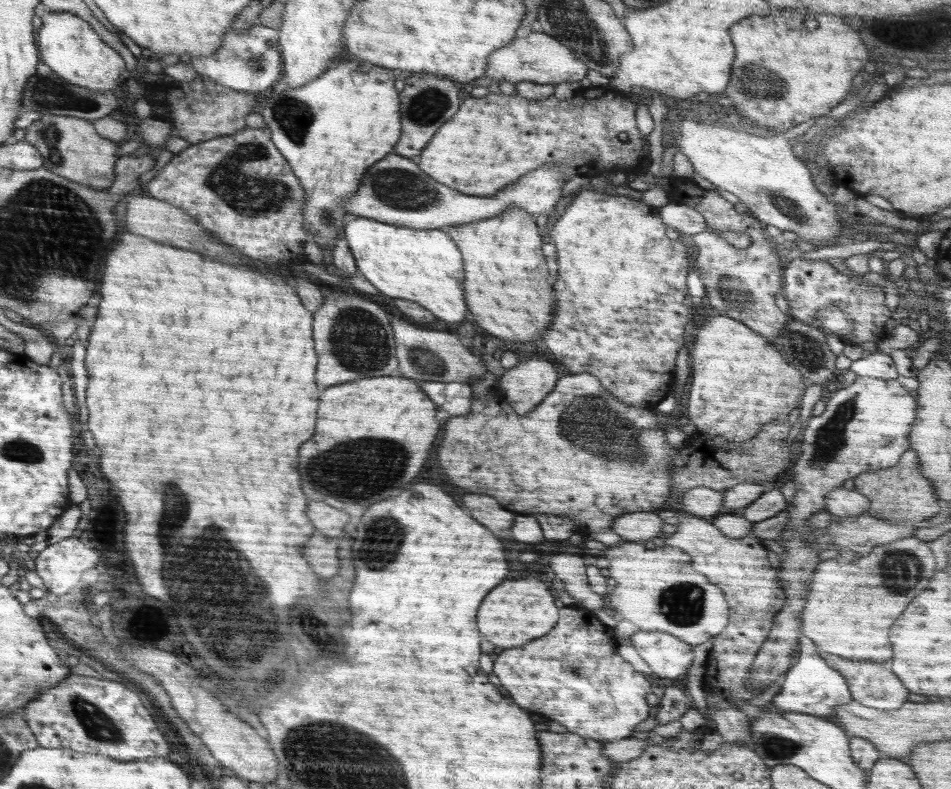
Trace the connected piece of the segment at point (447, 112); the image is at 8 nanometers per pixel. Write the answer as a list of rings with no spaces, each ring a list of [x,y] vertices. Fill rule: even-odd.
[[[427,73],[407,74],[403,79],[405,87],[399,93],[402,128],[400,140],[393,150],[404,158],[416,158],[422,152],[422,148],[430,142],[430,138],[436,134],[436,130],[446,120],[450,120],[459,109],[461,105],[459,84],[447,77],[436,77]],[[424,120],[430,124],[424,124]]]

